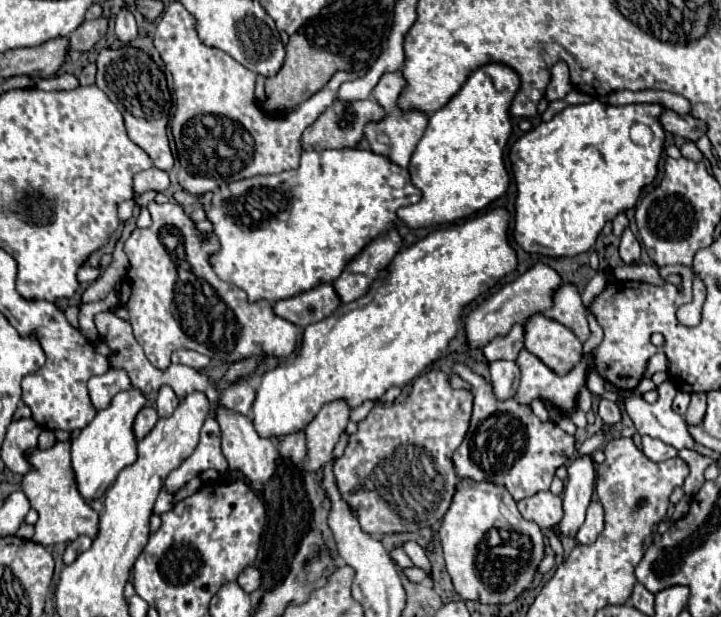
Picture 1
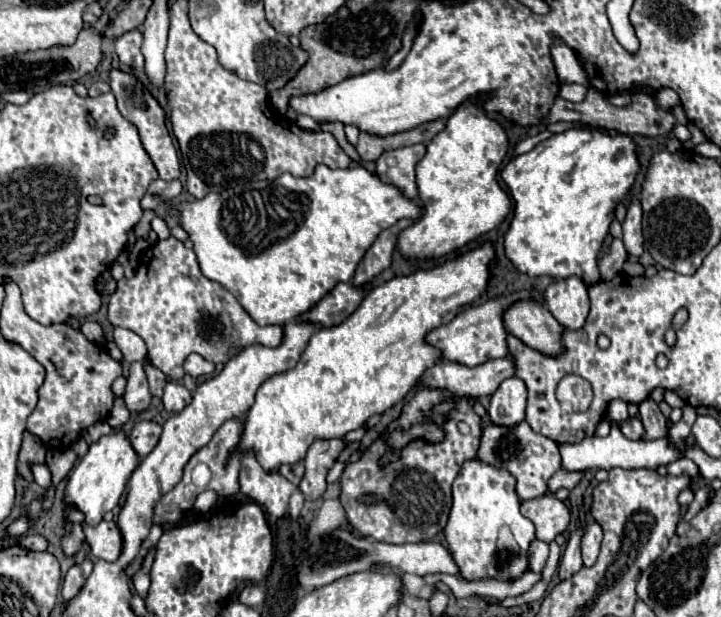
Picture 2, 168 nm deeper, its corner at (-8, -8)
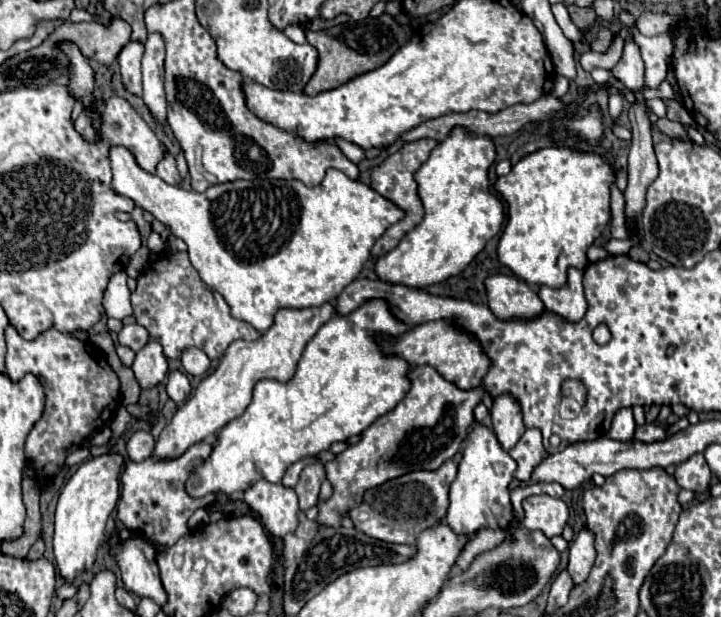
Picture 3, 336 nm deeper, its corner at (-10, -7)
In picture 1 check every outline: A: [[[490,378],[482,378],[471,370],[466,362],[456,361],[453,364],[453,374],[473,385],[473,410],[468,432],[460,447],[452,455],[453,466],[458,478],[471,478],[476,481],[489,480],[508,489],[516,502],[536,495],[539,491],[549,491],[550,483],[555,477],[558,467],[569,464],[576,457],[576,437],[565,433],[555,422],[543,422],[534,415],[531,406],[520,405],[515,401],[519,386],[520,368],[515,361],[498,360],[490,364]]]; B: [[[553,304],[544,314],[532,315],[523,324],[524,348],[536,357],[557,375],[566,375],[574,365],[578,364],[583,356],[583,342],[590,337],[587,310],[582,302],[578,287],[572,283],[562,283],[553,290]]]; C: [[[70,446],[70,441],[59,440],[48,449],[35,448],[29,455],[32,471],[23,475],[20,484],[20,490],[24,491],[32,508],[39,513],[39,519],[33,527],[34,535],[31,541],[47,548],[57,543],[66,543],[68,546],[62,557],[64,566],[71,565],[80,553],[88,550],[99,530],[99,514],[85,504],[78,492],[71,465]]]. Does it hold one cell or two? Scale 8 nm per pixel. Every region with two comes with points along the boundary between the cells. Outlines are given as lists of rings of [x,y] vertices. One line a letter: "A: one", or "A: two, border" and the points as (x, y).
A: two, border (489, 381), (493, 395), (498, 400), (514, 398)
B: two, border (542, 314), (567, 326), (582, 342)
C: two, border (93, 539), (87, 535), (81, 535), (67, 544)

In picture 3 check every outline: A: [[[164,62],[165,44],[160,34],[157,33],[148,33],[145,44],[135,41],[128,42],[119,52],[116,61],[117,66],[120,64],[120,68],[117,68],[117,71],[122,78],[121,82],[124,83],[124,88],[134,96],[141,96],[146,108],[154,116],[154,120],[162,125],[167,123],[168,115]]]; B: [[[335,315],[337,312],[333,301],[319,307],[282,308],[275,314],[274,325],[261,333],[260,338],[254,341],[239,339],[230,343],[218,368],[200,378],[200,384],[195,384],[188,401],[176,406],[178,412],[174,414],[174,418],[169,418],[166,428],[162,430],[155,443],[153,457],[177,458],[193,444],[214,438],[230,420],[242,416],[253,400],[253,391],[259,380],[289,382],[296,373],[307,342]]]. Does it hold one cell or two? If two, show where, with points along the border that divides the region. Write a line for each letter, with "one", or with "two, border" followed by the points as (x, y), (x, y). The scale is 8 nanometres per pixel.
A: two, border (145, 44), (140, 62), (142, 77), (141, 95)
B: one

